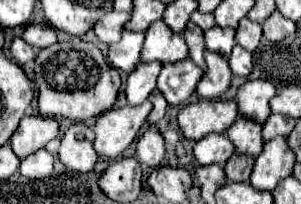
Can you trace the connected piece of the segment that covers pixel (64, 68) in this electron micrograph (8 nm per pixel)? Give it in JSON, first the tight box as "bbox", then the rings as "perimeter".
{"bbox":[35,38,121,120],"perimeter":[[[81,38],[59,40],[43,50],[35,58],[35,86],[39,92],[41,116],[63,116],[69,120],[89,120],[113,108],[121,78],[101,54],[101,50]]]}

